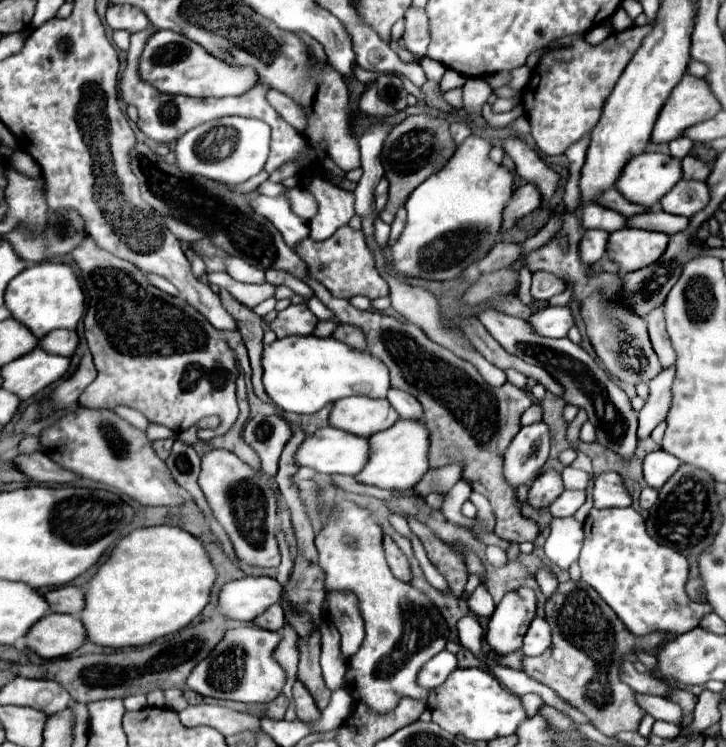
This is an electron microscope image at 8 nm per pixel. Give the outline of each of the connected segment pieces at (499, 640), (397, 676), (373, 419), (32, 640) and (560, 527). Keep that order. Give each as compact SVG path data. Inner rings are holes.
M520 587L504 595L490 617L486 639L490 647L500 653L512 653L522 647L524 631L536 617L536 593L530 587Z
M340 501L332 507L324 529L316 535L316 549L320 553L320 567L324 571L325 592L344 591L354 593L358 597L360 615L364 619L364 651L358 651L352 655L346 671L346 683L344 689L352 695L354 701L362 701L368 707L372 707L378 713L386 713L396 707L400 697L412 697L412 699L426 699L428 689L420 687L416 683L418 673L422 665L432 659L436 653L440 653L448 643L448 625L442 613L436 609L436 605L416 587L410 583L398 581L384 557L384 545L382 545L382 527L376 523L372 513L364 507L358 507L352 501ZM388 599L396 599L396 611L392 611L392 603Z
M346 397L334 403L330 413L330 425L354 435L370 437L378 431L392 427L398 421L396 409L388 399Z
M50 613L42 617L26 635L26 643L44 659L74 653L86 641L84 625L78 617Z
M574 517L554 519L552 533L544 545L546 557L554 565L570 569L570 565L578 561L580 547L582 547L582 523L578 523Z

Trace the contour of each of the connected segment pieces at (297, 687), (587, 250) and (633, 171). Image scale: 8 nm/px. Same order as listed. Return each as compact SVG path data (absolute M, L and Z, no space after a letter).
M298 681L294 683L294 705L296 705L296 715L300 721L314 723L320 719L320 711L318 711L318 707L314 707L316 703L314 703L312 695Z
M602 229L586 231L584 237L582 237L582 243L580 243L580 257L582 257L582 261L592 265L598 259L602 259L604 253L606 253L608 237L610 237L610 233L602 231Z
M642 153L624 167L616 189L632 203L654 207L680 179L680 159L662 153Z

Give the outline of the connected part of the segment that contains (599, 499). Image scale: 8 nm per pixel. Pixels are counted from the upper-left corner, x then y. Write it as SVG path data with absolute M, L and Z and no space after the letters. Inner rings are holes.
M602 473L594 479L592 499L594 499L596 509L632 505L632 495L628 493L620 475L616 475L616 473Z

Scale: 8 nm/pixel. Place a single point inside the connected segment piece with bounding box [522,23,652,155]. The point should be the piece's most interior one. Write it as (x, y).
(564, 102)

